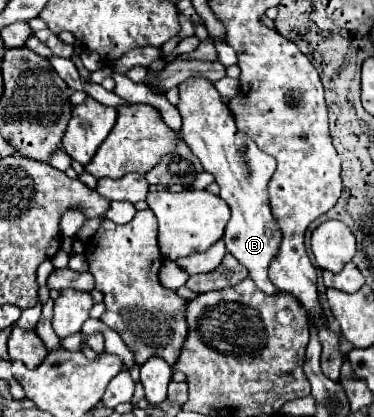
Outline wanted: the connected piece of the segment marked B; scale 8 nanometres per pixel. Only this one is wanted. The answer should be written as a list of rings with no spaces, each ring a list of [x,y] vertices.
[[[187,78],[179,84],[177,110],[183,118],[183,140],[201,160],[205,172],[215,176],[221,198],[231,208],[231,218],[223,236],[227,250],[249,270],[249,276],[259,290],[265,294],[279,294],[279,288],[267,276],[269,264],[281,244],[281,230],[271,214],[267,194],[267,182],[275,172],[275,158],[263,154],[247,134],[237,130],[229,108],[221,102],[215,86],[205,78]]]

